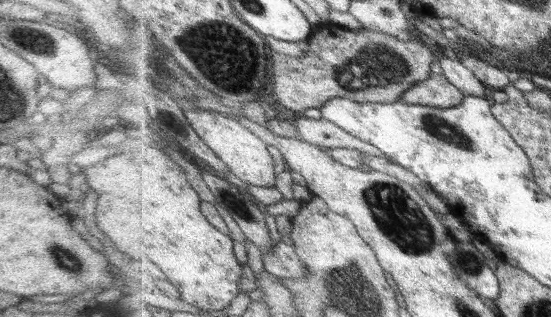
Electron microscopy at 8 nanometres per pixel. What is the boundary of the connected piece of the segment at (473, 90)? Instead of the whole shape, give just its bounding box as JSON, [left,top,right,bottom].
[440,54,490,97]

